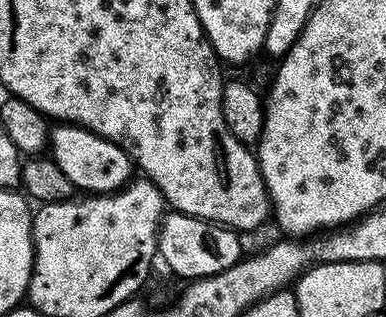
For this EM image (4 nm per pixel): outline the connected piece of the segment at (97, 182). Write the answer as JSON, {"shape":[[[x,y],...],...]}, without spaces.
{"shape":[[[55,125],[50,131],[48,150],[54,162],[60,164],[60,172],[64,172],[64,176],[68,176],[68,180],[72,180],[72,184],[79,191],[89,192],[91,195],[112,194],[131,181],[130,157],[107,138],[102,138],[83,126]]]}

